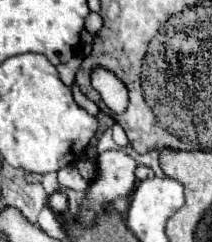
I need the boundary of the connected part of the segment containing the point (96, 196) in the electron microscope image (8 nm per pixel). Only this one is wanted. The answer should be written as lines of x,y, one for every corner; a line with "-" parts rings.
105,151
97,159
97,179
87,189
85,205
81,207
79,221
91,225
105,203
117,197
129,197
135,187
135,167
137,163
123,151

